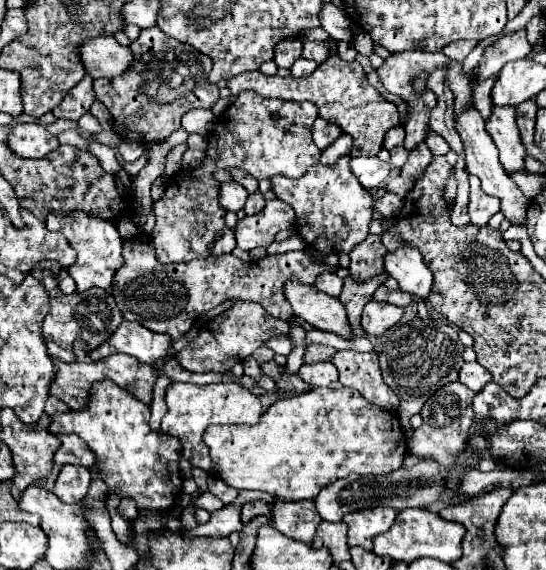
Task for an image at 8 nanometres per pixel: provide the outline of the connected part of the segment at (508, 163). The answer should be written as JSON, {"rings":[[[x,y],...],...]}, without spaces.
{"rings":[[[494,106],[492,116],[486,120],[486,132],[490,132],[496,148],[500,150],[500,162],[502,162],[504,170],[508,174],[516,172],[516,170],[524,170],[526,150],[520,142],[514,108]]]}

